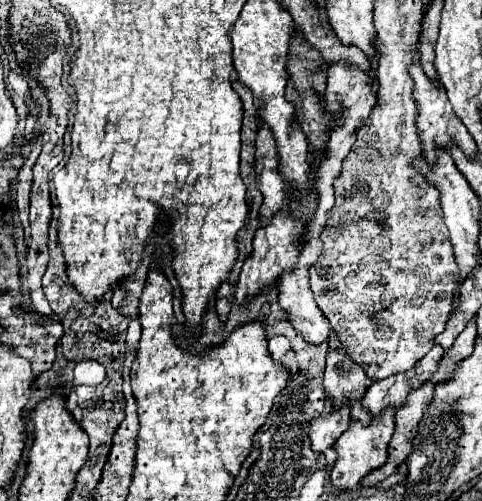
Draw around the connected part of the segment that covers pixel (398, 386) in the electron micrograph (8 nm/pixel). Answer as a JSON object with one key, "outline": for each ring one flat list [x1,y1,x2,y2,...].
{"outline":[[434,346,412,370,390,376,380,382,374,382,366,390,366,396,362,400,364,408,372,416,380,416,380,412,384,408,388,408,390,404,394,410,402,408,408,392,412,392,412,388,420,388,420,384,424,384,432,378,432,372,436,372,436,364,438,364,440,356,444,356,444,350,440,346]]}

